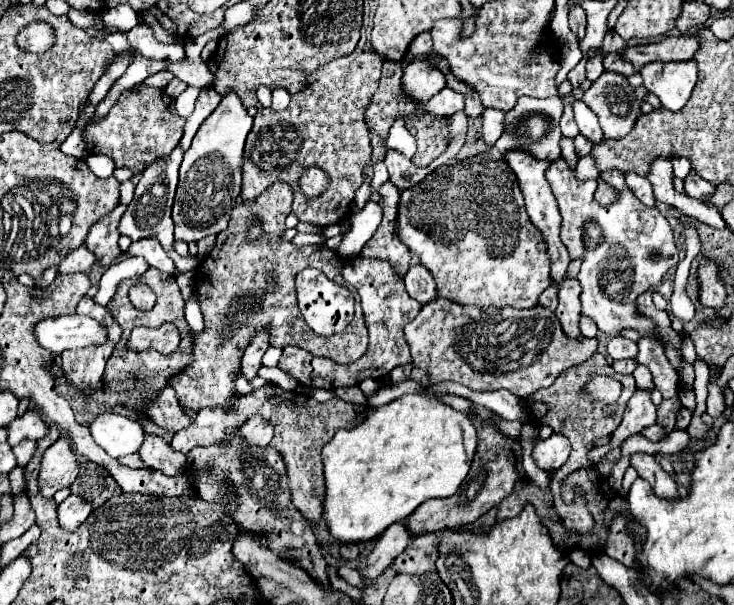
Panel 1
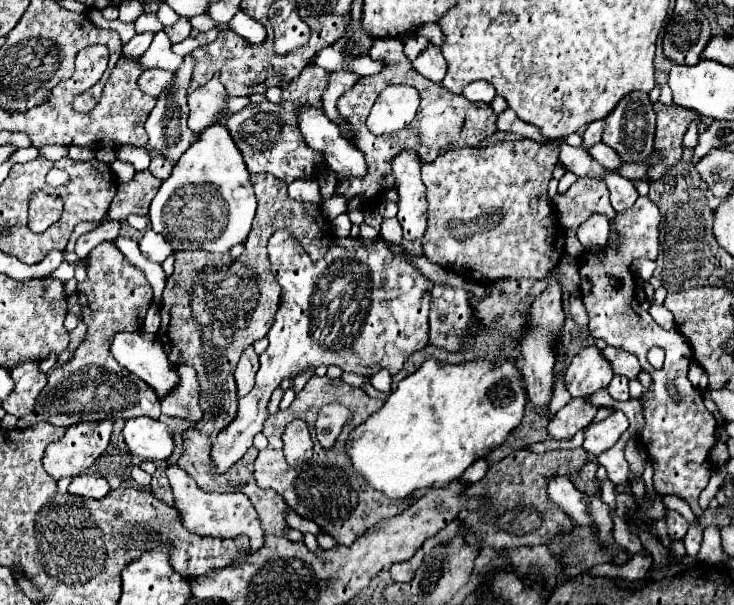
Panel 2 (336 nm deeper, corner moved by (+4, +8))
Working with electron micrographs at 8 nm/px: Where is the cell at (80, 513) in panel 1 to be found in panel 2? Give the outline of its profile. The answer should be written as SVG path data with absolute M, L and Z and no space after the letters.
M81 473L81 475L73 477L69 491L73 495L81 495L81 497L87 497L87 499L101 499L111 491L111 487L109 487L105 477L93 477L93 475Z

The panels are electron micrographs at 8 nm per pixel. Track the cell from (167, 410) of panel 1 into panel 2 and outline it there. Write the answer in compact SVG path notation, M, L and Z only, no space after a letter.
M111 241L101 243L87 255L87 277L83 283L77 283L77 299L83 309L83 323L87 325L85 341L65 365L55 367L49 373L49 381L37 397L35 411L21 417L17 427L27 429L39 421L47 421L57 427L69 427L79 421L111 417L133 419L139 415L159 419L159 397L145 381L123 369L109 351L109 343L113 341L115 333L135 332L142 328L145 313L153 299L153 289L145 273L131 265Z

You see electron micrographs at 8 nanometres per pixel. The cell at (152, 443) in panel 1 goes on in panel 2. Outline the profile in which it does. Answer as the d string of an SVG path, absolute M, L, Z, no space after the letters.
M177 465L167 469L167 477L175 495L175 509L179 511L181 523L187 527L187 531L207 537L221 537L221 539L235 539L239 535L247 535L251 541L251 553L263 545L263 529L259 525L257 511L243 493L205 493Z

